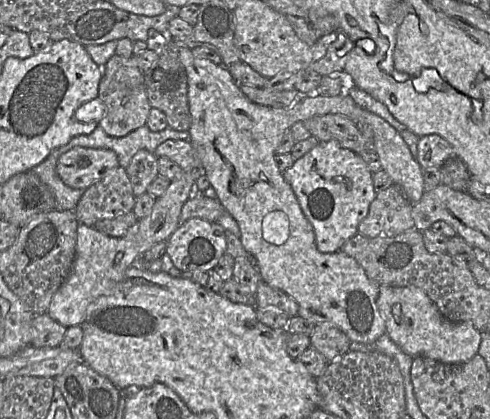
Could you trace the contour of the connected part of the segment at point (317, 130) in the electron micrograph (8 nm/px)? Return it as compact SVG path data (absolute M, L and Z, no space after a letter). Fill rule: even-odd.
M324 114L304 121L311 135L320 141L337 141L356 153L374 149L374 142L366 138L355 123L341 114Z

